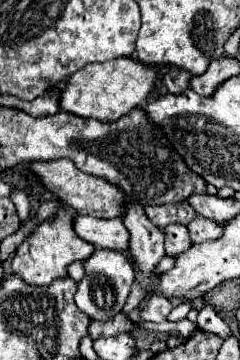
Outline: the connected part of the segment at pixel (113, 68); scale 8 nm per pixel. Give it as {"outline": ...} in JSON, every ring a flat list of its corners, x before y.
{"outline":[[121,56,117,60,87,64,83,70,75,72,69,78,59,104,61,104,61,110,71,112,75,116,113,122,147,100,157,76,159,76,159,70,155,66,141,64,139,60,133,60,127,56]]}

